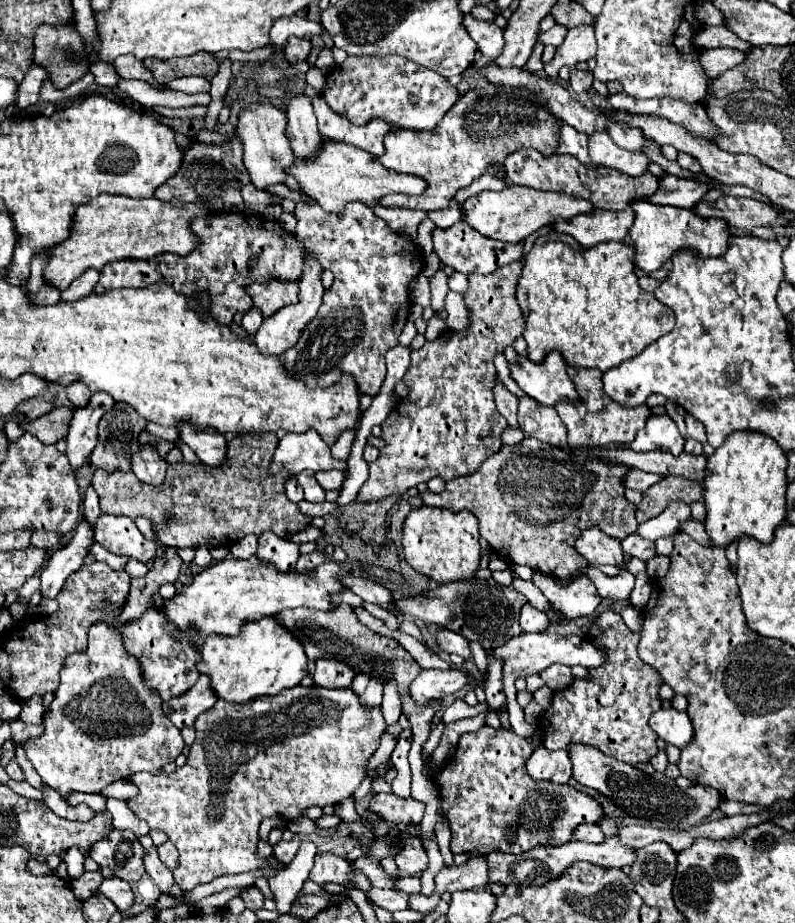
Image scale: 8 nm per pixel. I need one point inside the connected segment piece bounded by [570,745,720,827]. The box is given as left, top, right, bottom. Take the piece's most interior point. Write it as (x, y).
(655, 797)

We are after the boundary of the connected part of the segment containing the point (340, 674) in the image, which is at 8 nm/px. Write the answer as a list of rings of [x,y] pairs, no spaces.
[[[332,659],[316,661],[314,683],[318,687],[328,687],[328,689],[350,687],[352,679],[354,679],[354,671],[352,671],[352,667],[348,667],[344,663],[332,663]]]

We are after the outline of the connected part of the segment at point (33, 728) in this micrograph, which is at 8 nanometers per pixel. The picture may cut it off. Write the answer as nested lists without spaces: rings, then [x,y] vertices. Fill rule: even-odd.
[[[12,719],[10,721],[10,729],[12,729],[10,741],[14,743],[14,747],[24,745],[28,739],[38,739],[42,735],[42,731],[44,731],[42,725],[32,725],[32,723],[28,725],[28,723],[18,721],[18,719]]]

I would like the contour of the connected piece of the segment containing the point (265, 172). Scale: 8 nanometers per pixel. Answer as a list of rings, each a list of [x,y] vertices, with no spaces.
[[[252,103],[238,113],[236,137],[240,139],[244,149],[244,163],[246,163],[250,181],[258,189],[264,189],[266,185],[272,185],[272,183],[282,183],[286,177],[284,169],[292,165],[292,149],[290,149],[288,137],[284,135],[284,129],[286,129],[284,113],[268,103]]]

